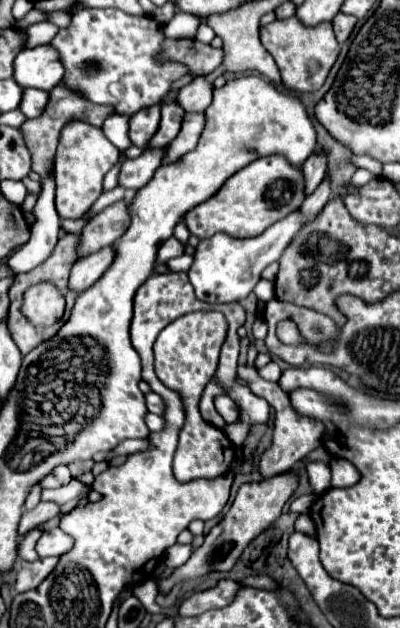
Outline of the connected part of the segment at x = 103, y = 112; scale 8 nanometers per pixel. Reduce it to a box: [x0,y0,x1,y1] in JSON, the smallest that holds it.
[21,84,111,178]

